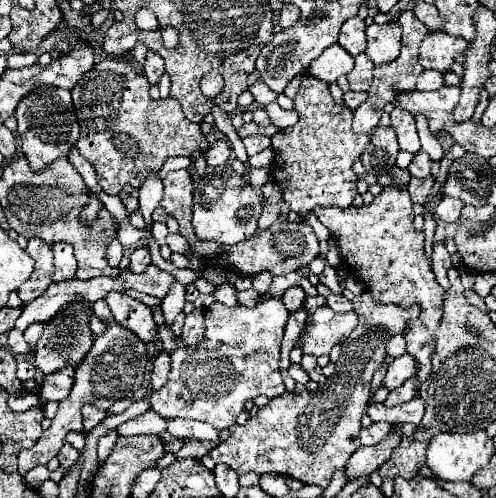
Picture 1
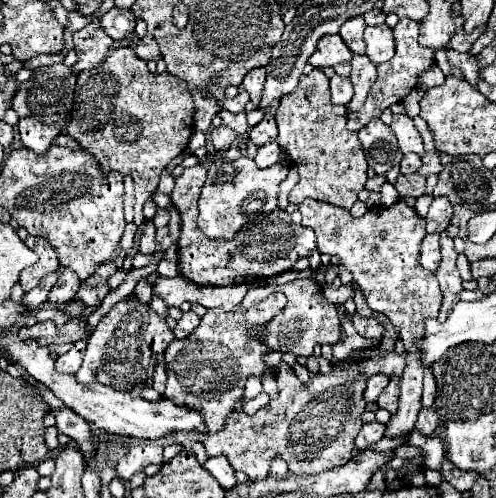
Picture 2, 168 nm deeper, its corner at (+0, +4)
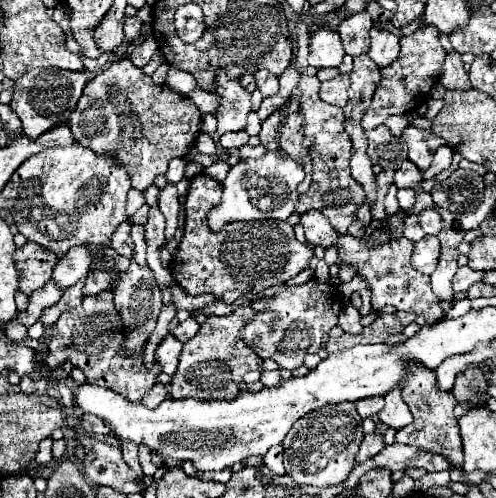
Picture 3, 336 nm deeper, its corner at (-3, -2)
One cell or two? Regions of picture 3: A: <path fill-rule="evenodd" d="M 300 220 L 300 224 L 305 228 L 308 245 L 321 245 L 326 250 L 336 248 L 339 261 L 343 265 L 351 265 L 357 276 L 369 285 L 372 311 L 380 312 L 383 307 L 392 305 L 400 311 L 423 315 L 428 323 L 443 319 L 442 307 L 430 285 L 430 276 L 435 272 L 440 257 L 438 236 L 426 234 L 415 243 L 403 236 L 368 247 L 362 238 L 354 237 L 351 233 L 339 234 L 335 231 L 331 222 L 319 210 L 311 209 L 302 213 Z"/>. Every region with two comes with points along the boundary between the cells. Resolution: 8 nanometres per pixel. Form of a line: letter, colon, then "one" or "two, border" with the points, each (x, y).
A: two, border (414, 243), (409, 262), (416, 270), (429, 276)

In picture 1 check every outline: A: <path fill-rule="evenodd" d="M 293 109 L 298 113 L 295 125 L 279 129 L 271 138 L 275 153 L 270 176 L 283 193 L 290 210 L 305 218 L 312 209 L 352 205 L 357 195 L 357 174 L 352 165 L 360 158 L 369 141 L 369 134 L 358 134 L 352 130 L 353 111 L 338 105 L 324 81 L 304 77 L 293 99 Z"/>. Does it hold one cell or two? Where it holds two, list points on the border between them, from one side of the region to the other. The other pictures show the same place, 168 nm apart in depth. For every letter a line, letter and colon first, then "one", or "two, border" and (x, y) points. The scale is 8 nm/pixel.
A: one

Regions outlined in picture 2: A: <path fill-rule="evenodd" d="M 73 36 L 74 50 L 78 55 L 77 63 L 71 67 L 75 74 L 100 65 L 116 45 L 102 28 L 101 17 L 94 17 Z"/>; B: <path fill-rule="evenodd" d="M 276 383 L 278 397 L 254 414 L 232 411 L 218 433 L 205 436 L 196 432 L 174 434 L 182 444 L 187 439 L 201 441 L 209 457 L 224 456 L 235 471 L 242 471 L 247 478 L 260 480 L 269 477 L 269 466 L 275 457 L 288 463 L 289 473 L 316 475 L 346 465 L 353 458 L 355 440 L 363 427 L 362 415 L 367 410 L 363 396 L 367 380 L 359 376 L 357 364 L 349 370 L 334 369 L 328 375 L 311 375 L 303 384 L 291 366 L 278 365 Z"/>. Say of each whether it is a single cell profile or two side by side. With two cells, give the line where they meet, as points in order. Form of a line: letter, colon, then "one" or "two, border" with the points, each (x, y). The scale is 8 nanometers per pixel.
A: one
B: one

